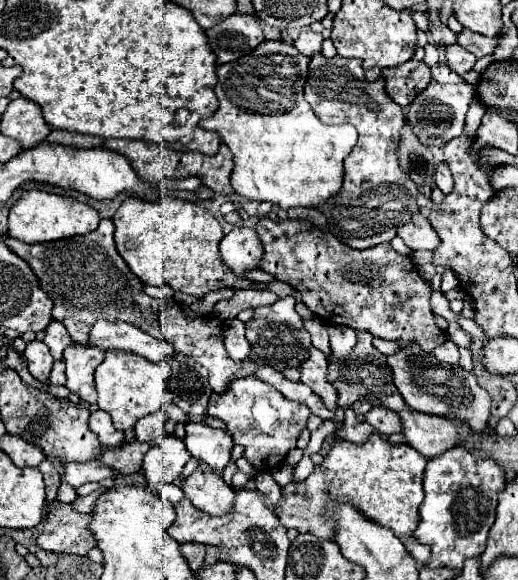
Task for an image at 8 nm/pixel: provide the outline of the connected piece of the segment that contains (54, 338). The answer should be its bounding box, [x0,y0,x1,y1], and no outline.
[45,320,75,360]

